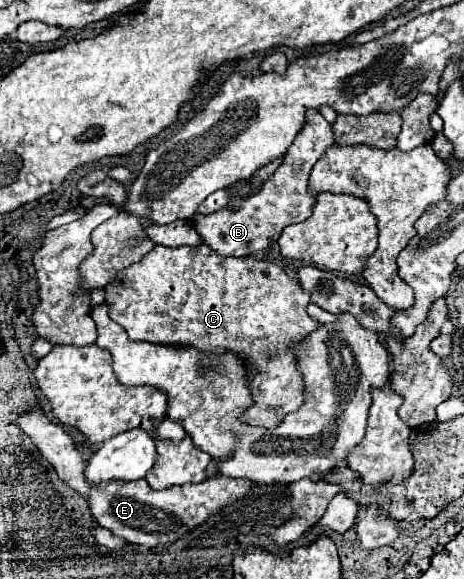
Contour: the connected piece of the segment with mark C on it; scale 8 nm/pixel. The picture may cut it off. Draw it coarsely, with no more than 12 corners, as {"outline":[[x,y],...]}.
{"outline":[[166,247],[106,287],[132,341],[236,351],[276,427],[320,327],[274,261]]}

